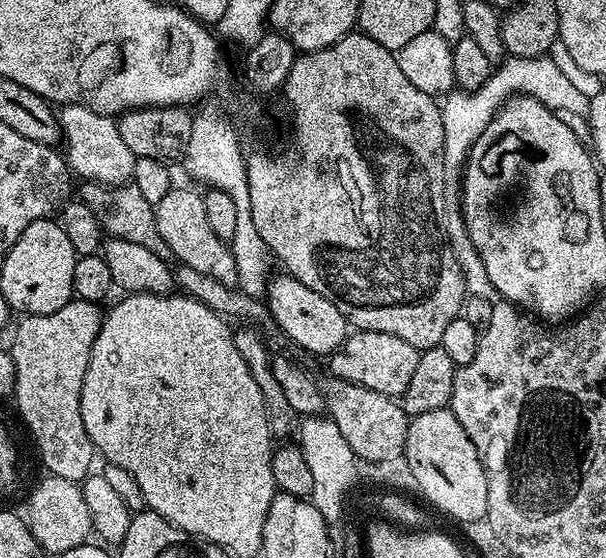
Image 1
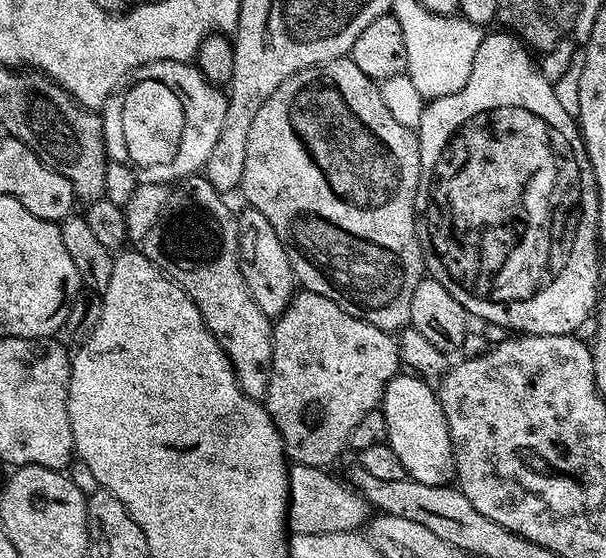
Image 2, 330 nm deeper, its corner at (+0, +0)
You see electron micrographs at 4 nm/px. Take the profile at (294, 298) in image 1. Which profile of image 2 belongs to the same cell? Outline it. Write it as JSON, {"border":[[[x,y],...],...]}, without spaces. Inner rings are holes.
{"border":[[[247,206],[238,212],[238,246],[240,247],[240,269],[242,278],[246,278],[246,286],[250,290],[250,298],[270,318],[281,316],[286,306],[298,291],[298,281],[290,266],[290,258],[278,238],[274,234],[274,226],[266,222],[266,218],[257,210]]]}

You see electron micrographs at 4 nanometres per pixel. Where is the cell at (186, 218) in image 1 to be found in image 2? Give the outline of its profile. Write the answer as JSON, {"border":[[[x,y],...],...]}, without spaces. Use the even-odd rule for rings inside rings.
{"border":[[[196,174],[171,189],[168,204],[162,210],[153,228],[142,241],[142,251],[150,262],[154,262],[170,279],[192,299],[194,306],[202,314],[208,329],[224,348],[228,361],[236,372],[236,381],[240,389],[251,400],[263,401],[268,394],[270,370],[272,369],[272,330],[270,317],[262,314],[250,298],[250,290],[246,286],[246,278],[242,278],[240,269],[240,247],[238,246],[238,219],[235,211],[224,205],[225,197],[203,175]]]}

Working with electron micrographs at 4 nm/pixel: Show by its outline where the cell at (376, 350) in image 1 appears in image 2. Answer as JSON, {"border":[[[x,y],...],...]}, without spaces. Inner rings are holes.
{"border":[[[307,290],[297,291],[292,301],[286,306],[284,313],[281,316],[275,317],[271,330],[272,369],[270,370],[266,407],[284,443],[284,455],[292,464],[305,464],[306,466],[327,469],[329,466],[332,466],[328,464],[334,463],[343,452],[346,452],[350,430],[354,430],[355,424],[366,414],[370,414],[370,410],[378,407],[384,399],[386,386],[401,371],[400,345],[397,337],[393,333],[378,330],[378,326],[370,326],[370,322],[366,322],[362,318],[354,318],[354,314],[346,314],[346,310],[342,310],[342,306],[338,306],[330,298],[322,298],[322,294],[314,294]]]}

